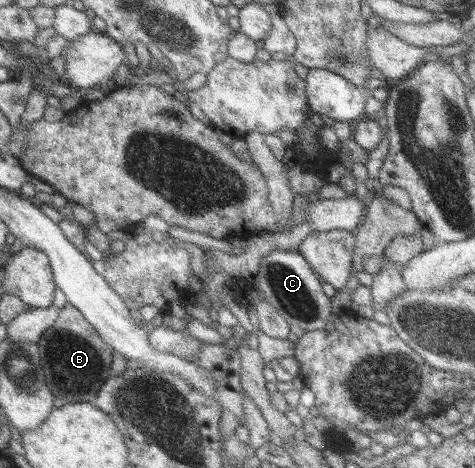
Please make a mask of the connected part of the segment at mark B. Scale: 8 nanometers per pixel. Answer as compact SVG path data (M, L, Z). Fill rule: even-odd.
M66 304L60 309L57 321L43 332L37 346L43 375L54 398L69 400L67 404L73 402L93 404L99 388L111 374L111 360L114 359L114 354L113 349L101 340L79 310L71 307L71 304Z

